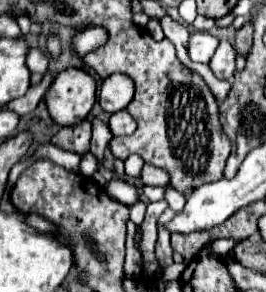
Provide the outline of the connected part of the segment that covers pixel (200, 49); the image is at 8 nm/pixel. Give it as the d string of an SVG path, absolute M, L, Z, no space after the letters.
M194 32L190 36L190 42L188 42L190 60L208 64L210 58L214 56L214 52L216 52L216 46L218 46L218 38L216 36L212 36L208 32Z

